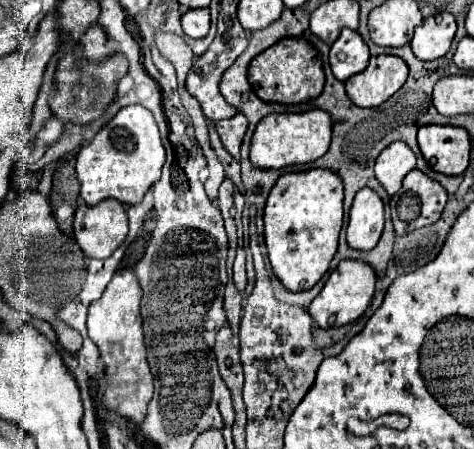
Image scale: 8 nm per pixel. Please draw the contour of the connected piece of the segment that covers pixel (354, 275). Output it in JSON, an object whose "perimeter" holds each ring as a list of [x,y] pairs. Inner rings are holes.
{"perimeter":[[[342,260],[328,276],[322,292],[308,306],[308,312],[320,324],[320,328],[344,326],[344,324],[350,324],[364,314],[364,310],[368,308],[368,304],[374,296],[374,290],[376,290],[376,274],[368,262]]]}

